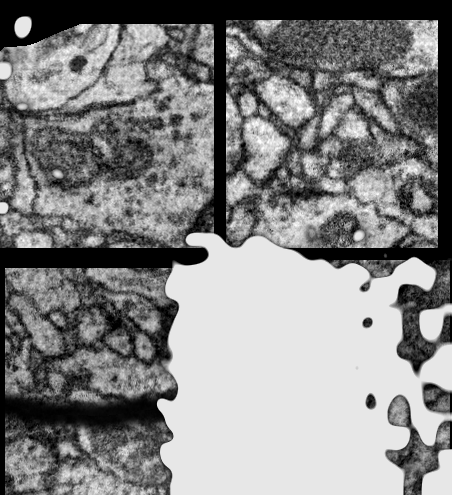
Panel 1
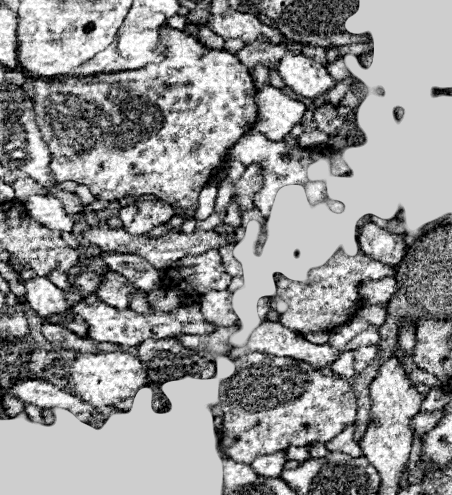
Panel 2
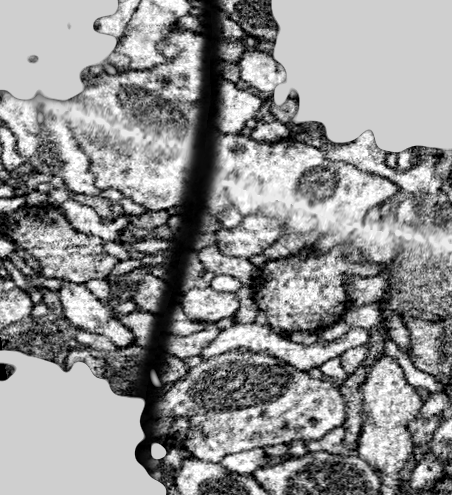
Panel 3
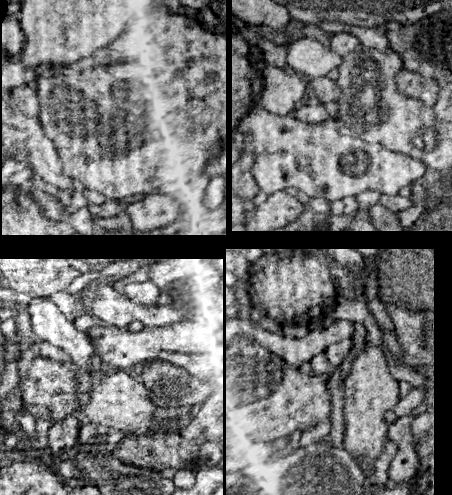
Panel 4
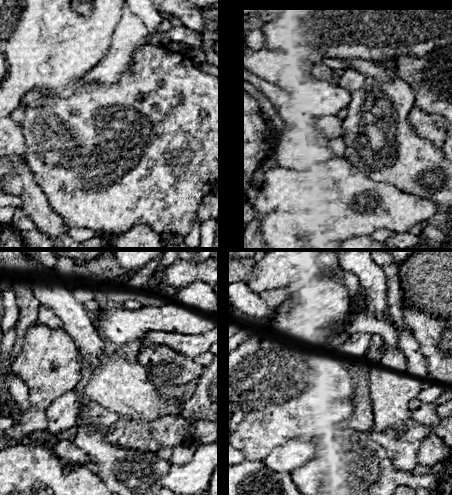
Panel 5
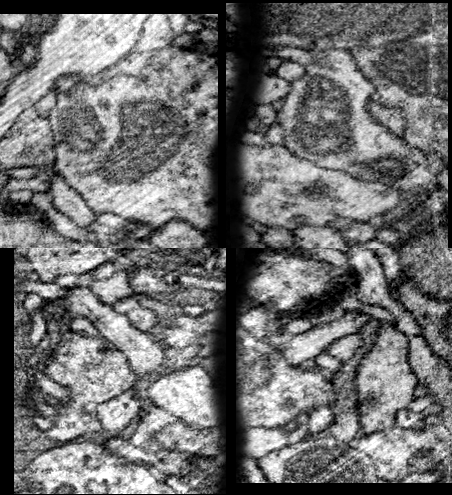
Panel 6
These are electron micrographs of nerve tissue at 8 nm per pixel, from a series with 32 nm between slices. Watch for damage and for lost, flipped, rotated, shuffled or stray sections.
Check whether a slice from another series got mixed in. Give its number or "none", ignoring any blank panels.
none

